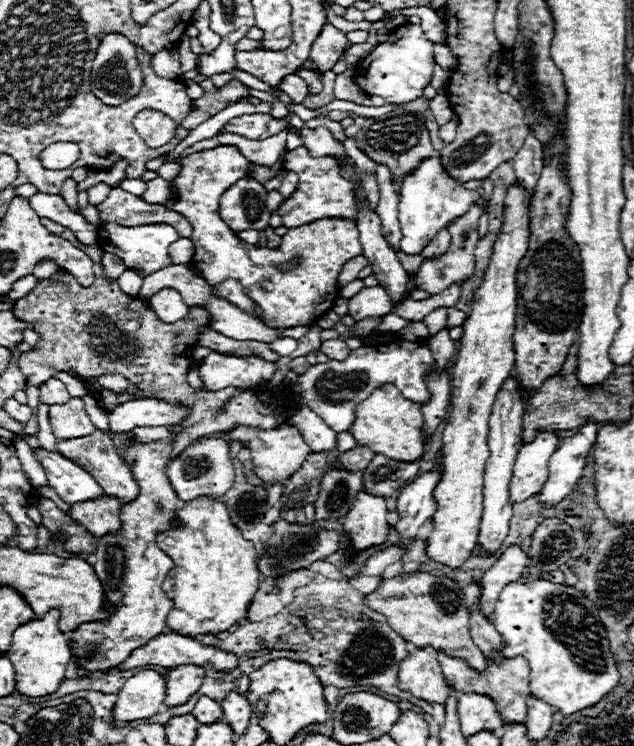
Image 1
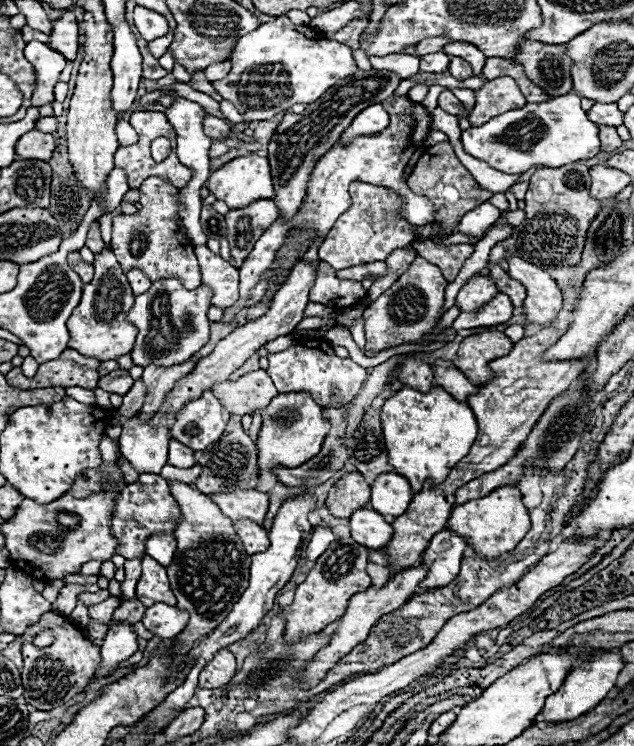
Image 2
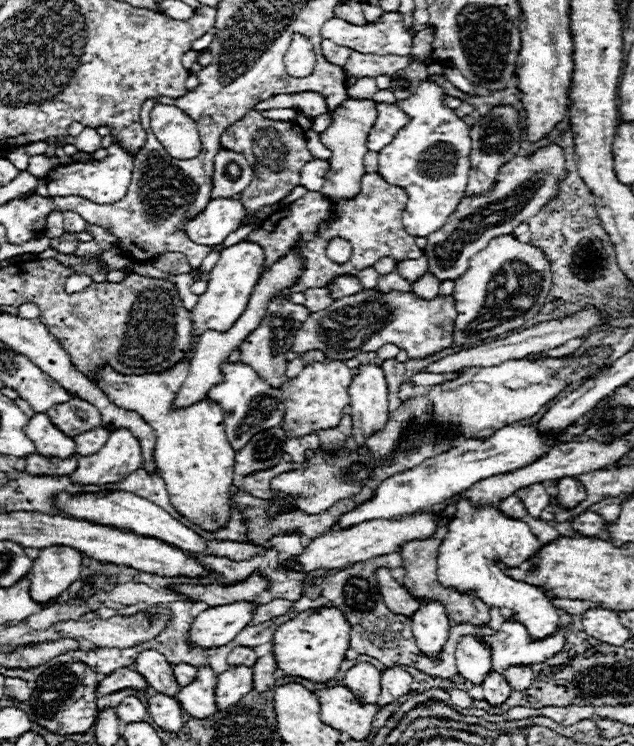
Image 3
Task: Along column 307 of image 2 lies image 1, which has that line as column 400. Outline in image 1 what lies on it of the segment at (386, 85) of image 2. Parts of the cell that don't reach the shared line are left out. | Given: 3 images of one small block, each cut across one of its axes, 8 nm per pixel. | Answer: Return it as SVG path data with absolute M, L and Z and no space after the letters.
M418 98L414 102L404 104L404 108L400 106L394 112L384 114L380 118L366 118L360 134L356 134L358 148L362 148L362 152L368 154L368 158L374 158L376 164L390 166L390 174L394 174L396 184L400 184L406 174L418 168L422 158L432 158L436 154L424 124L428 104L430 102L426 98Z

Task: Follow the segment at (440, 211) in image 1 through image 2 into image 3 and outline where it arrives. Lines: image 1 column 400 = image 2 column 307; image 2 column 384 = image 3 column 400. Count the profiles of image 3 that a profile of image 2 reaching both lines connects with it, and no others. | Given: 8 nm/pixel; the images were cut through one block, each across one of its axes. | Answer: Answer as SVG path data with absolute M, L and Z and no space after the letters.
M420 82L418 92L398 102L400 110L406 110L410 122L398 130L394 142L380 150L378 174L406 190L408 202L404 210L404 226L412 236L426 236L440 230L446 218L456 210L464 198L468 182L468 154L470 154L470 128L456 116L456 112L444 106L444 88L436 82Z

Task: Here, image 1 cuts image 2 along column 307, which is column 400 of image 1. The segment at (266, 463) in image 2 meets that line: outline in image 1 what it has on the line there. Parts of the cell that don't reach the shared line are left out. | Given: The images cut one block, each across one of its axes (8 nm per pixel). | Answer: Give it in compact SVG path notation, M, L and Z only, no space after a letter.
M384 384L356 408L356 420L350 432L354 434L358 444L372 448L376 454L382 454L396 462L416 462L426 454L426 444L424 438L420 436L422 426L424 426L422 404L414 404L402 398L398 388Z

